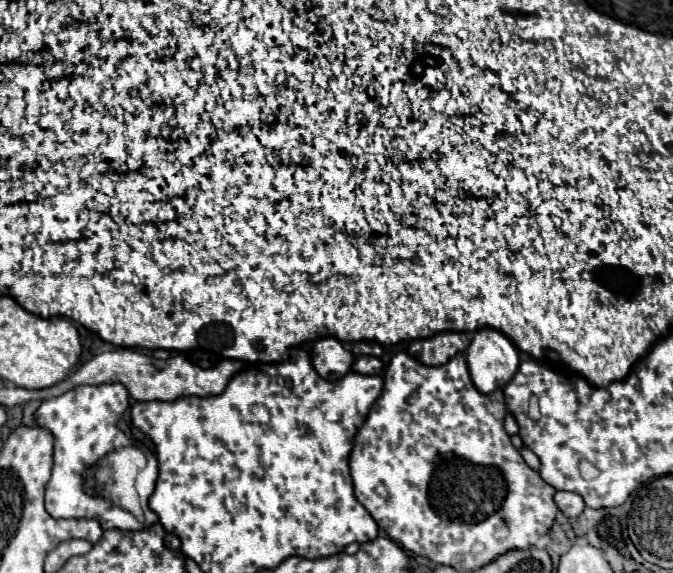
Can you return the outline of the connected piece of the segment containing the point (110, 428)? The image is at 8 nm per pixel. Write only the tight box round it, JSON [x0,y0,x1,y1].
[34,382,158,530]

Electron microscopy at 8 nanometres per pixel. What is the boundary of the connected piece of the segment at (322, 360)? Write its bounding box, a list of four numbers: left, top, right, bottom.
[312,338,352,378]

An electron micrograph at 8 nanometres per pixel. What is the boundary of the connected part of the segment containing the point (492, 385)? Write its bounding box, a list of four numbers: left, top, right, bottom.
[466,328,520,394]

